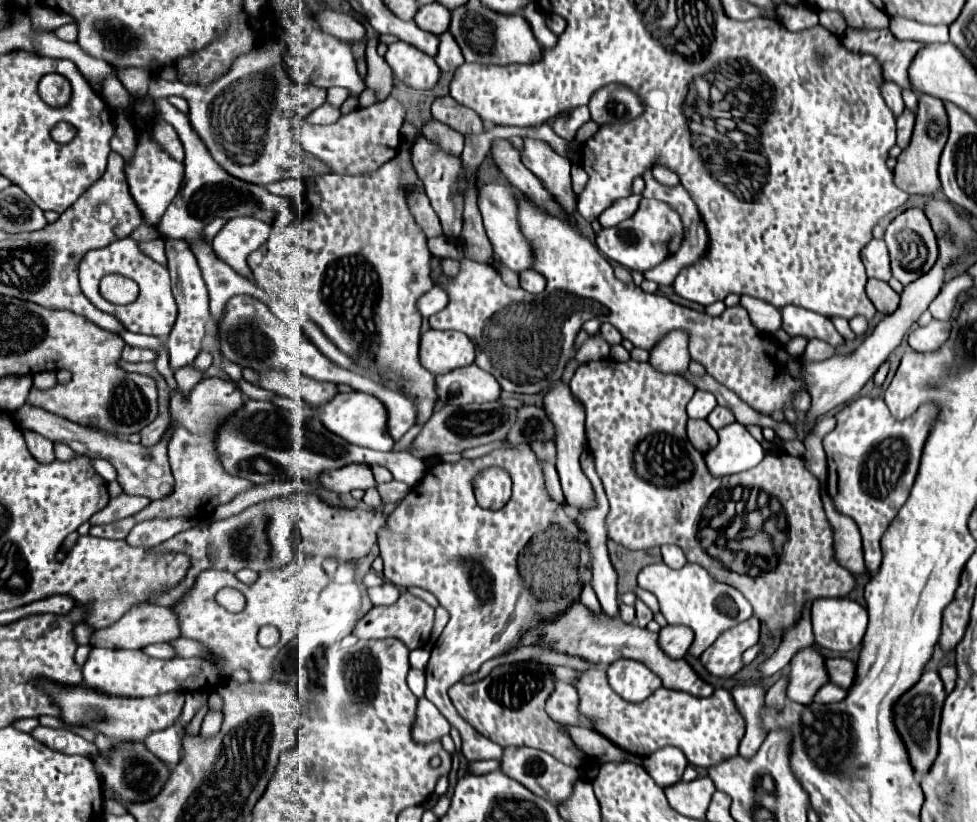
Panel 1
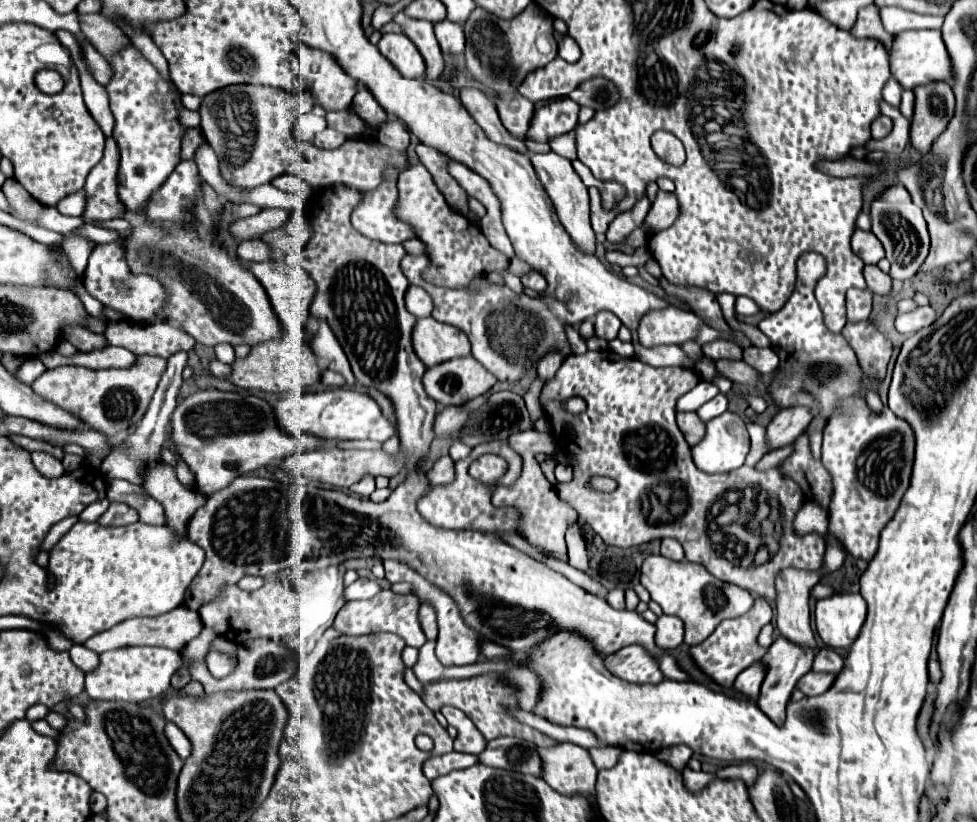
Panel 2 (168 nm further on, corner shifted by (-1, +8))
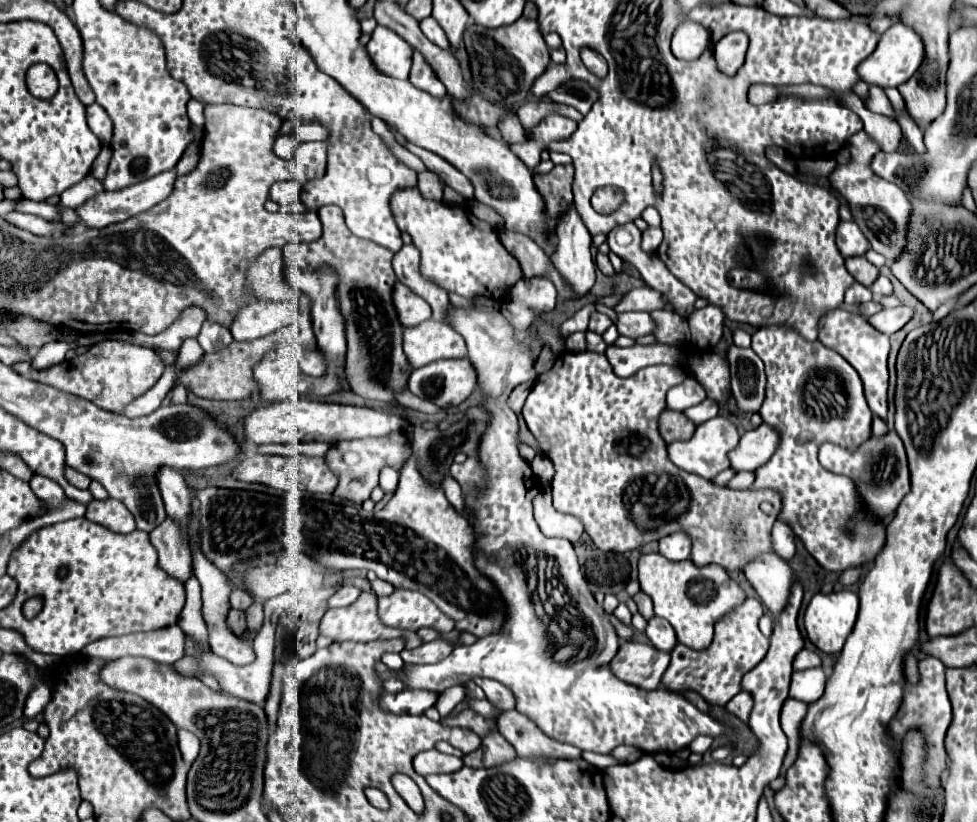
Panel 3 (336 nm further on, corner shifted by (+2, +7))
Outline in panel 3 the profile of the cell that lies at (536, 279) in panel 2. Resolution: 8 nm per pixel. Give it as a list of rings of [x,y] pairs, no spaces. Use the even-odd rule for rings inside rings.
[[[531,277],[515,283],[507,303],[501,305],[501,309],[509,307],[509,315],[505,315],[507,321],[517,331],[525,331],[537,313],[553,311],[555,301],[557,291],[553,283],[545,277]]]

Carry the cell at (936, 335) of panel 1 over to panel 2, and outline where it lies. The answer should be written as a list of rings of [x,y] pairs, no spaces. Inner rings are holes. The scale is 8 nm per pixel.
[[[920,306],[912,312],[906,314],[898,314],[894,320],[894,326],[900,334],[914,334],[926,326],[930,326],[936,320],[936,314],[930,306]]]

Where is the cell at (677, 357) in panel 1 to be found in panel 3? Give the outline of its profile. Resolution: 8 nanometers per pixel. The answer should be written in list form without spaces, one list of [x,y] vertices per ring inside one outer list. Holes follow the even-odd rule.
[[[631,311],[631,313],[621,313],[619,321],[617,321],[617,329],[621,335],[627,337],[645,337],[645,335],[653,335],[655,331],[655,321],[651,317],[651,313],[647,311]]]

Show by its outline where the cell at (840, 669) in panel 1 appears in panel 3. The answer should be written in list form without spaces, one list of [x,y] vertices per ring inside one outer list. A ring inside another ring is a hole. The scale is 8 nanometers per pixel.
[[[803,649],[793,661],[793,669],[803,671],[803,669],[811,669],[811,667],[821,667],[821,657],[815,651]]]

